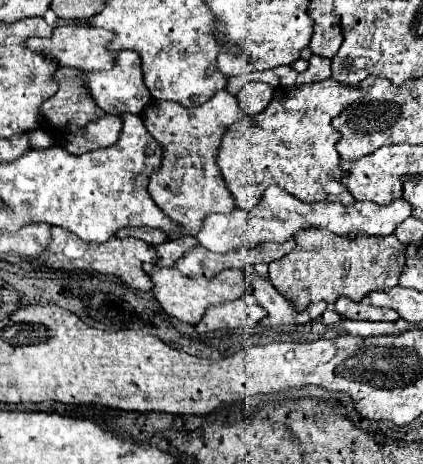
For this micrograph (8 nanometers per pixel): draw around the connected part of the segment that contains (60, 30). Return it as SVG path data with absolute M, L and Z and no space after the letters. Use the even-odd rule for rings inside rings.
M65 25L65 27L55 27L53 37L51 39L27 39L25 45L33 51L39 51L43 55L51 55L59 61L59 65L65 67L75 67L81 71L99 71L99 69L111 69L111 65L115 65L115 53L107 49L107 45L111 43L113 33L107 33L105 29L97 29L91 25Z

